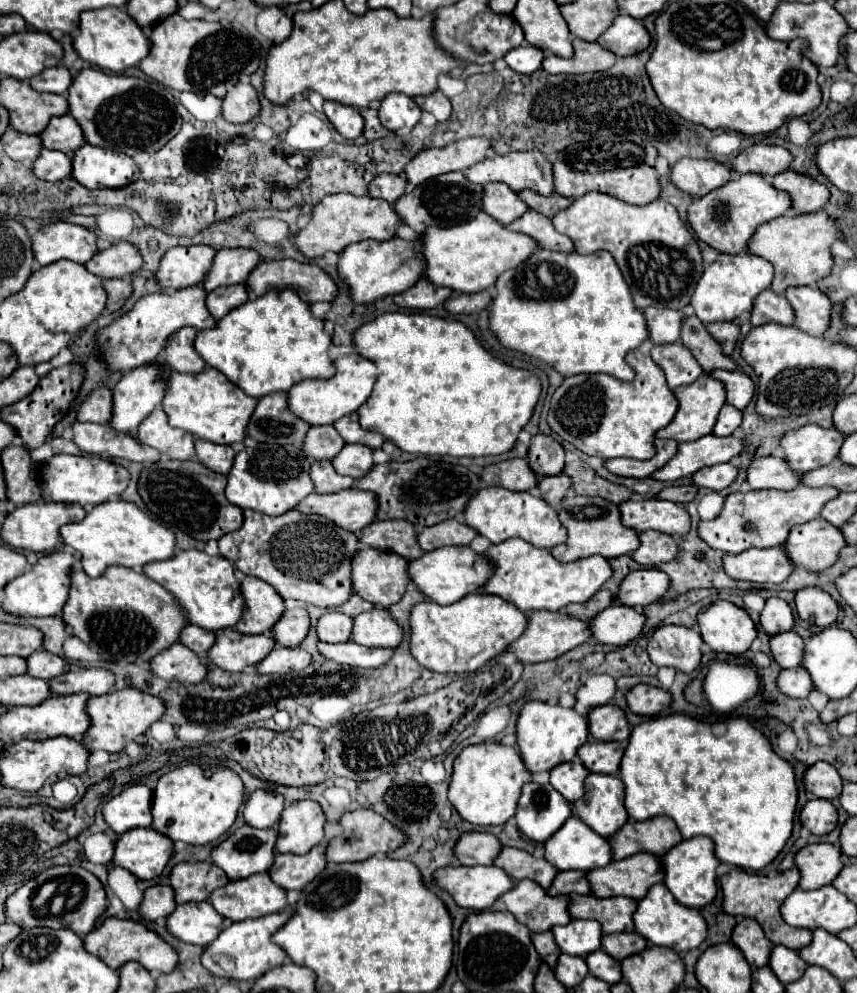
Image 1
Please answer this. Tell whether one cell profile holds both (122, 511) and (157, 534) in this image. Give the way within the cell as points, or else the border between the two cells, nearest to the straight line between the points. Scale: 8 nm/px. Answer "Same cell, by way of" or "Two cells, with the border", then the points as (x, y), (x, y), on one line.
Same cell, by way of (122, 522), (153, 537)

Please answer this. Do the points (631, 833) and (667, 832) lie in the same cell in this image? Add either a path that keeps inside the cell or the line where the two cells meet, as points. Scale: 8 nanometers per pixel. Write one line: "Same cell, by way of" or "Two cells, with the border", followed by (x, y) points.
Same cell, by way of (633, 836), (657, 828)

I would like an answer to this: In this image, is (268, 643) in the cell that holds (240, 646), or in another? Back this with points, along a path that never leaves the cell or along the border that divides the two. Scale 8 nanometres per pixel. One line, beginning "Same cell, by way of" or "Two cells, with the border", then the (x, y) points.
Same cell, by way of (254, 642)

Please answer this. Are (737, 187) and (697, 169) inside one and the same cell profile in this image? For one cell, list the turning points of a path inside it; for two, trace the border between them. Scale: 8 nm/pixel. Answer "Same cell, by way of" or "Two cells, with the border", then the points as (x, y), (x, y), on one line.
Two cells, with the border (693, 199), (701, 198), (721, 188), (721, 185), (728, 183), (734, 177), (734, 174)

